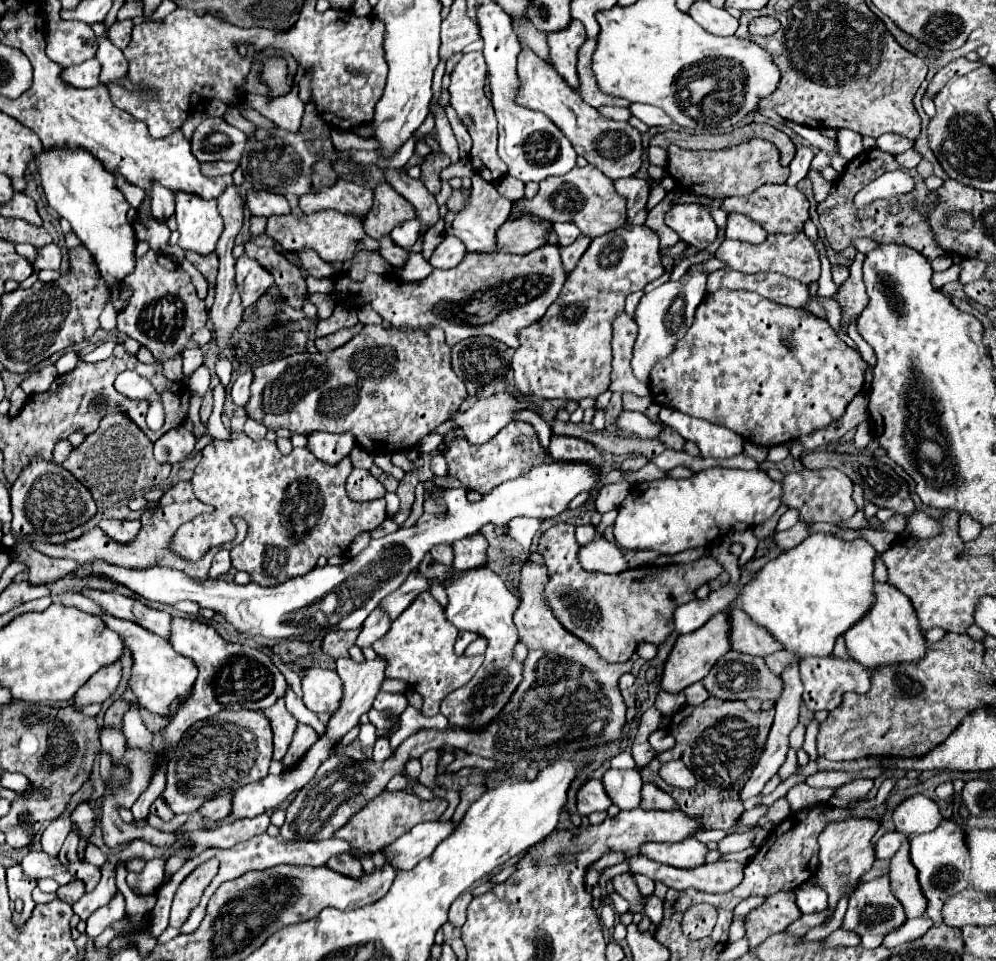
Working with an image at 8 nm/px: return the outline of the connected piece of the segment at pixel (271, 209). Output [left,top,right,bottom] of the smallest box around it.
[247,190,291,216]

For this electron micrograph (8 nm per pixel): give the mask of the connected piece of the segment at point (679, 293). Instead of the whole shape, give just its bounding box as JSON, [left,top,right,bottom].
[631,270,709,384]

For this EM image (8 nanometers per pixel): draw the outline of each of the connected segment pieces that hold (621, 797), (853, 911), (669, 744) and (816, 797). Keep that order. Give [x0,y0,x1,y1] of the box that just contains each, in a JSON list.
[[602,770,643,810],[843,876,905,936],[649,730,675,754],[787,784,837,812]]

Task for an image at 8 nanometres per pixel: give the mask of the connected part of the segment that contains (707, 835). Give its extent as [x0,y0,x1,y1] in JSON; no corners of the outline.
[694,830,727,844]

